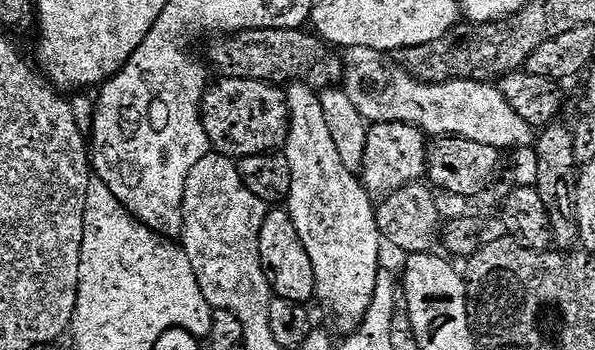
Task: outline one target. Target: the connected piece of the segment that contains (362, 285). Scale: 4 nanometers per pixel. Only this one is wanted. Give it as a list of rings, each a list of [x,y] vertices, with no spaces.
[[[292,82],[285,91],[285,108],[288,115],[287,132],[283,140],[281,157],[287,170],[287,196],[285,210],[291,217],[297,233],[319,233],[319,237],[327,237],[327,233],[367,233],[367,237],[355,237],[355,241],[307,241],[305,255],[311,264],[311,276],[315,278],[315,294],[329,312],[335,316],[335,325],[339,329],[352,328],[367,311],[372,292],[380,278],[379,265],[379,225],[375,222],[376,206],[371,205],[372,198],[367,189],[357,180],[356,174],[346,168],[341,155],[335,152],[334,141],[326,127],[326,119],[322,114],[320,98],[316,90],[304,83]]]

